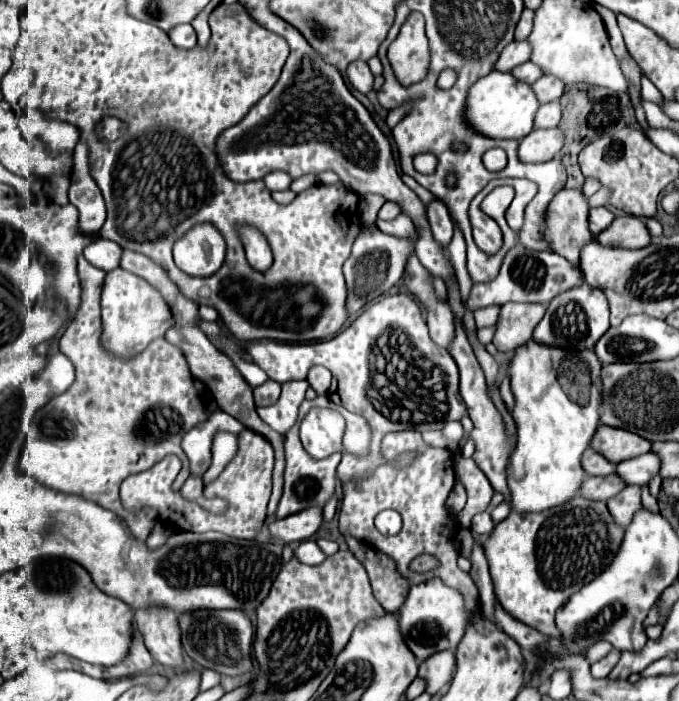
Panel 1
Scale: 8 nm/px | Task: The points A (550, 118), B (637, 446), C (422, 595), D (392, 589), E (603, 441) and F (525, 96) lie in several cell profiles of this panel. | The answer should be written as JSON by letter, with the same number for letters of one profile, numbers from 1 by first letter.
{"A":1,"B":2,"C":3,"D":4,"E":2,"F":5}

